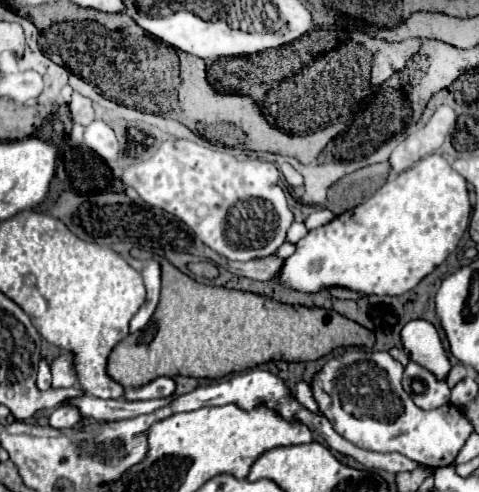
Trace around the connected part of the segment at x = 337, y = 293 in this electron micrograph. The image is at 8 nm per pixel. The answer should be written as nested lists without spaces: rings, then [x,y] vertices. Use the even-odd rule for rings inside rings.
[[[330,287],[328,291],[330,291],[332,297],[338,297],[338,299],[360,299],[360,297],[366,297],[366,295],[358,293],[358,291],[350,291],[346,287]]]

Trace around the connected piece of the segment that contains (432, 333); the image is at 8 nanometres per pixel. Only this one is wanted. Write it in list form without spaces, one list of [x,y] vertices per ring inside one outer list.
[[[424,319],[406,323],[402,329],[402,343],[412,361],[430,369],[438,379],[448,375],[450,361],[444,355],[440,335],[432,323]]]

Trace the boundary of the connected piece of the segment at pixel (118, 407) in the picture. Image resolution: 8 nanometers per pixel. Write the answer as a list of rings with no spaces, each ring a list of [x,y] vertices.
[[[84,393],[84,397],[68,401],[68,403],[78,407],[80,413],[92,421],[122,421],[122,419],[134,419],[138,415],[148,415],[150,411],[156,411],[158,407],[166,407],[166,403],[172,403],[174,399],[178,399],[176,393],[166,399],[152,399],[152,401],[98,399]]]

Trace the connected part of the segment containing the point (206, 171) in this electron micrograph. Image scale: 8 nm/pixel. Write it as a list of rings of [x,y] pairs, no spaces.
[[[190,139],[164,141],[150,159],[126,167],[122,173],[122,181],[124,185],[134,187],[138,195],[146,203],[150,203],[150,207],[162,207],[164,211],[186,223],[204,245],[208,245],[210,249],[232,261],[250,261],[276,255],[278,247],[286,241],[286,231],[294,223],[294,213],[288,207],[282,187],[278,185],[280,173],[274,163],[262,159],[240,161],[230,153],[212,151]]]

